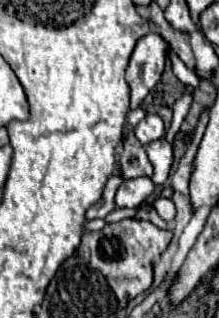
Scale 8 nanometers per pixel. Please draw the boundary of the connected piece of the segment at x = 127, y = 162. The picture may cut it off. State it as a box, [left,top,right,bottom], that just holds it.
[119,110,153,180]

